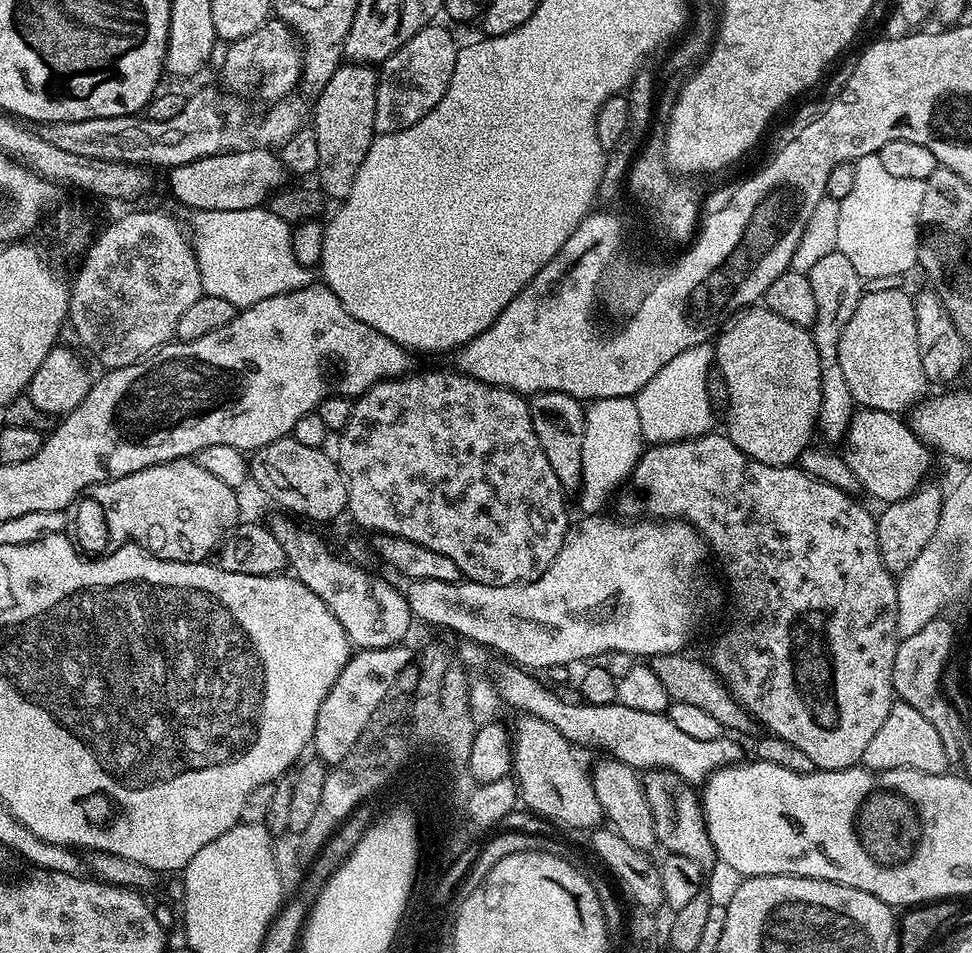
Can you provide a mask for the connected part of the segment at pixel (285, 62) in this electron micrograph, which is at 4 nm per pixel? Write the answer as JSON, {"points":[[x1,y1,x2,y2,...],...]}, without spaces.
{"points":[[269,18,265,24,258,26,258,30,254,30,254,34,246,34,246,38,231,41,225,48,228,49,224,52,224,80,233,88,229,88,233,93,253,92,267,102,275,102,291,97,297,91,300,71,304,68,302,45,296,33,278,18]]}

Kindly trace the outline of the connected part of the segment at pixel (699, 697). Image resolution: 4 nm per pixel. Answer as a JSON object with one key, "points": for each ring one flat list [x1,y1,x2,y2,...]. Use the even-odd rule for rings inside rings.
{"points":[[671,652,670,654,651,657,650,666,654,670,655,676,661,680,669,701,690,702,690,706,698,706,701,710,706,710,706,714,711,714,724,729,732,734,740,734,736,732,748,732,751,728,754,728,754,721,751,714,735,700,732,696,732,691,725,686,724,681,712,669,711,663,704,661,703,664,702,661,695,660,694,657,688,655,684,652]]}

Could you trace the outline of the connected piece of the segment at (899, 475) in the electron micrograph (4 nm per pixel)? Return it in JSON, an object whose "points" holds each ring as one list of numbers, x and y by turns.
{"points":[[860,408,853,411,852,421,848,433,842,441,842,455,854,474,857,485,865,488,876,500,884,500,885,505,893,504,914,495,917,490,929,479,928,471,932,468,932,456,927,444,923,444,916,433,907,423,904,424,899,415,894,412,883,412,873,408]]}

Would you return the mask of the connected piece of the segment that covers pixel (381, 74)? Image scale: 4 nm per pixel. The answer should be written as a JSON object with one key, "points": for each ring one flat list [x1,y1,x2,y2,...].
{"points":[[440,22,427,24,410,42,406,42,390,58,382,61,378,68,376,81,376,105,374,106,374,126,377,133,404,132,414,126,446,94,450,86,450,77,454,75,454,62,458,43,440,25]]}

